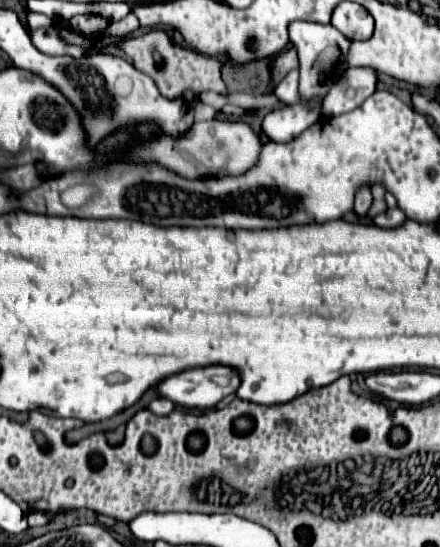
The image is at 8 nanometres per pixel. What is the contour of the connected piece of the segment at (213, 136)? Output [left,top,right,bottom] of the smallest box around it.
[127,121,259,177]

